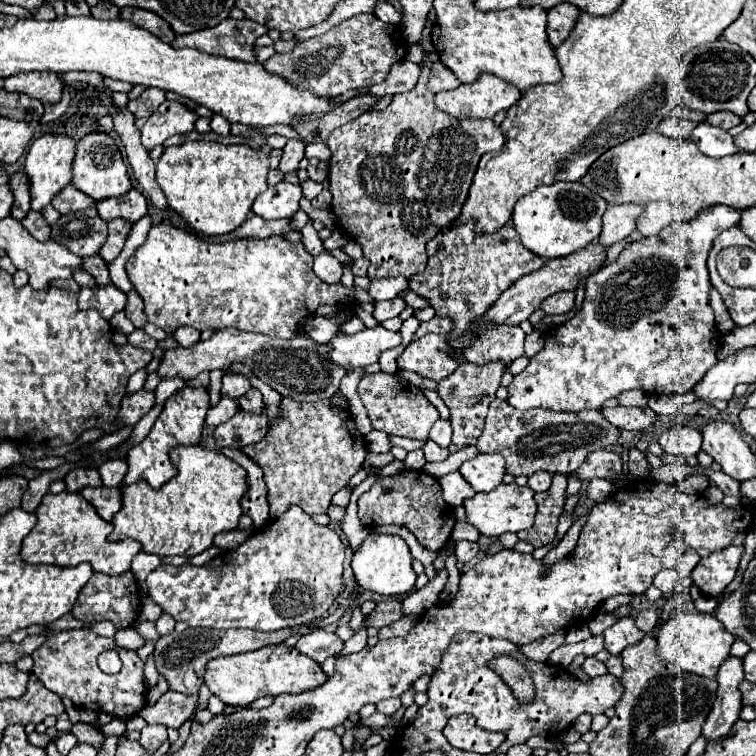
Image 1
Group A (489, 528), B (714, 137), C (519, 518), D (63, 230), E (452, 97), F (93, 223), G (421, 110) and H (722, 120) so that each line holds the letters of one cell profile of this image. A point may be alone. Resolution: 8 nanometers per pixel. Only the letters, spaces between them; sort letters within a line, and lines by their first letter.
A C
B
D F
E
G
H

